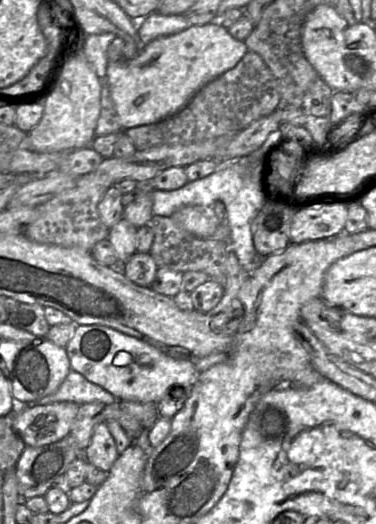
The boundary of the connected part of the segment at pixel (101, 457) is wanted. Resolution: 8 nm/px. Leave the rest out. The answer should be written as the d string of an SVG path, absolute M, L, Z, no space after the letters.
M106 422L97 424L89 445L83 451L85 460L108 473L119 455L115 440L107 428Z

